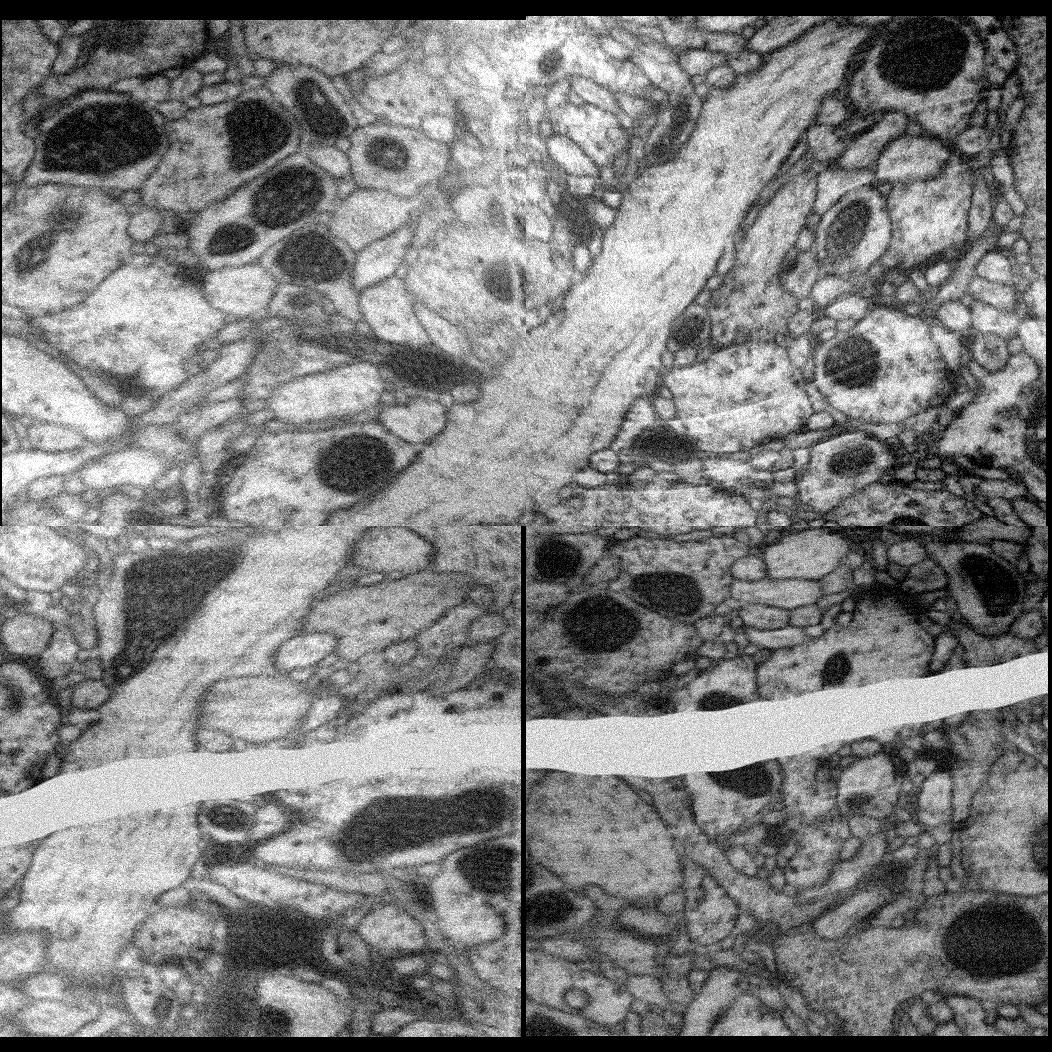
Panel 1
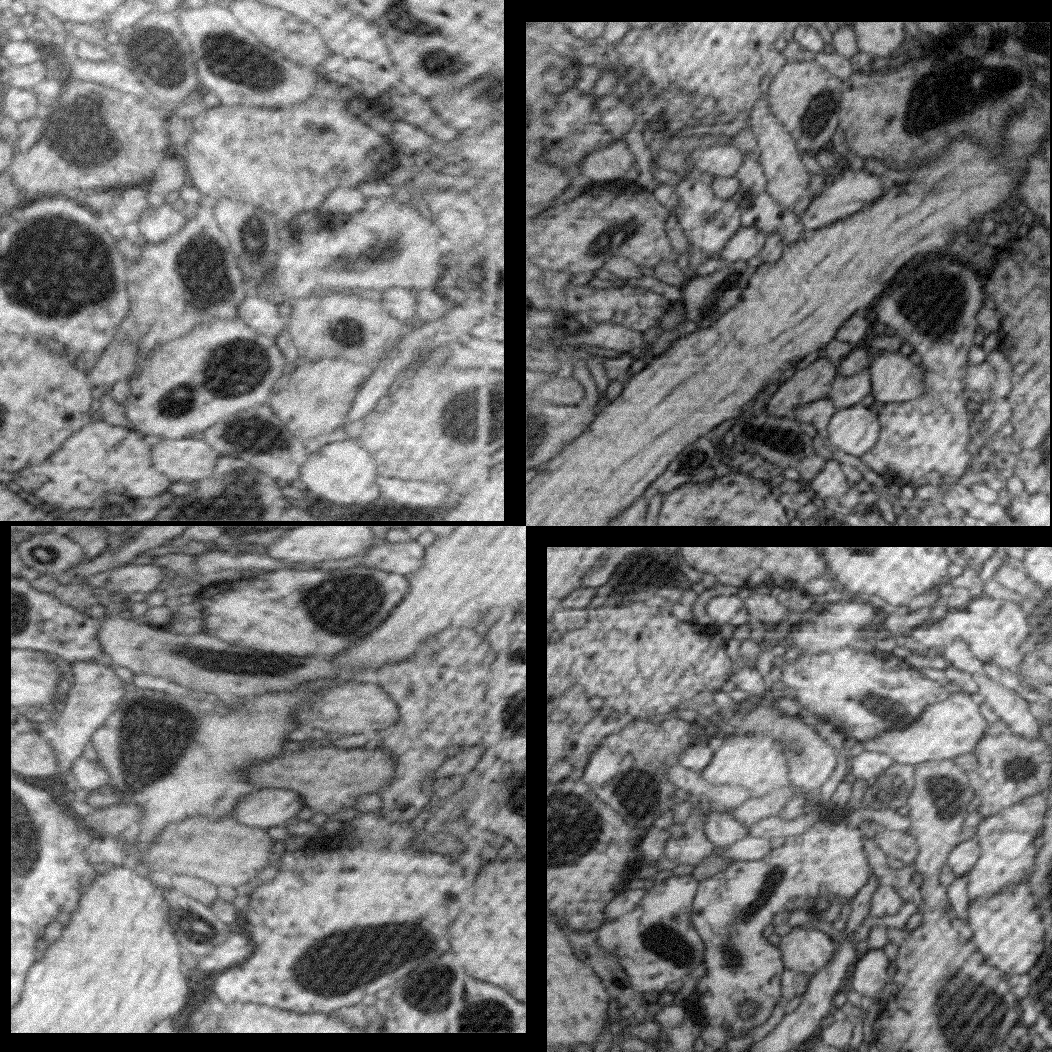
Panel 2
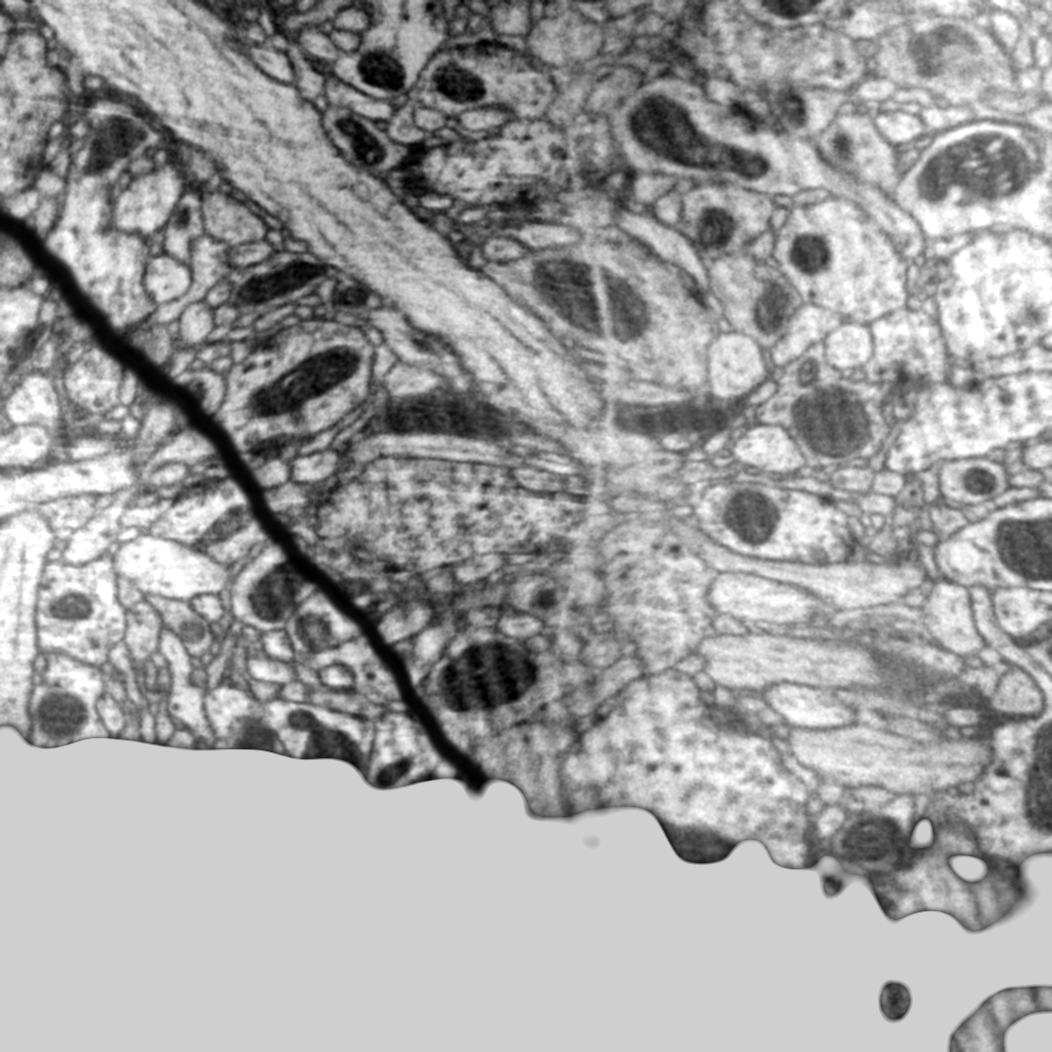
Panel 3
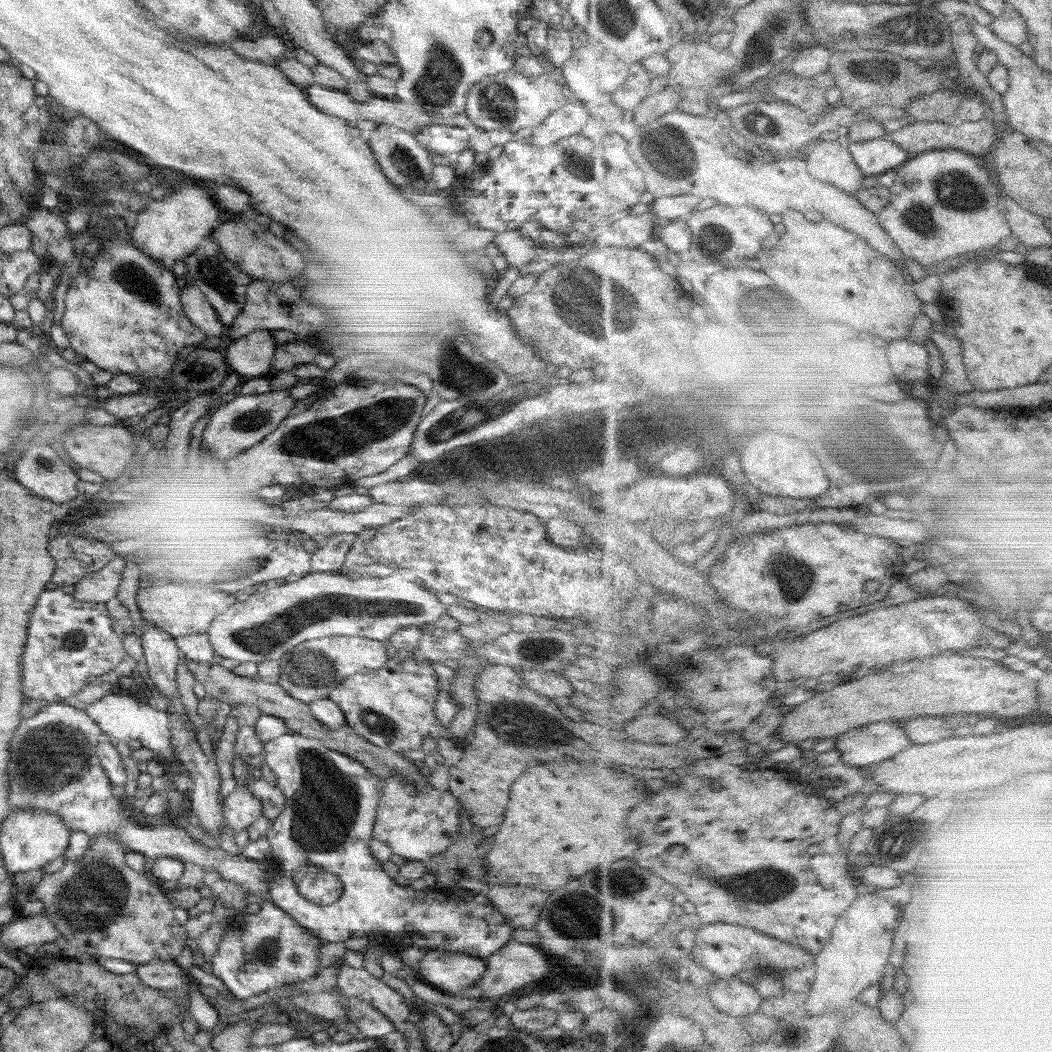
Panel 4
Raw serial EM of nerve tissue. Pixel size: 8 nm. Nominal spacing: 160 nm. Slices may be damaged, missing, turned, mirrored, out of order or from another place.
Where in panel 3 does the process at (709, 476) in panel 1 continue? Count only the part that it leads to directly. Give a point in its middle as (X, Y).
(319, 468)

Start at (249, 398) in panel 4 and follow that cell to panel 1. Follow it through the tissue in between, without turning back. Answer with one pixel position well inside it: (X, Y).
(884, 369)

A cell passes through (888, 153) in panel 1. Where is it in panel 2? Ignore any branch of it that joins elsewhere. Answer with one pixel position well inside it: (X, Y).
(894, 379)

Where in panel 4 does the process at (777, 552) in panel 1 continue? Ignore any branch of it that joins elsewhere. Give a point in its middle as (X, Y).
(307, 671)

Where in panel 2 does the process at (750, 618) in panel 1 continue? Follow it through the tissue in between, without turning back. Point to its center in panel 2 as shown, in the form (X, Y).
(723, 831)

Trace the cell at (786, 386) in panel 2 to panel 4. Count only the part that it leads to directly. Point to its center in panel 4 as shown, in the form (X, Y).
(261, 256)

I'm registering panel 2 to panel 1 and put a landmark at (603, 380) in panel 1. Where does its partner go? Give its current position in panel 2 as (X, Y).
(590, 509)

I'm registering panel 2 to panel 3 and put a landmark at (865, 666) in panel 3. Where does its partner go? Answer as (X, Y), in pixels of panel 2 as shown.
(190, 753)

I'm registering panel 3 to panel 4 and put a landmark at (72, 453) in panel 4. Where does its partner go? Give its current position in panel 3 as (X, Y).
(67, 390)

